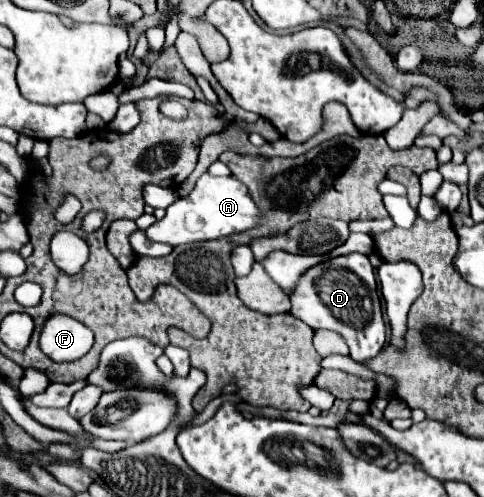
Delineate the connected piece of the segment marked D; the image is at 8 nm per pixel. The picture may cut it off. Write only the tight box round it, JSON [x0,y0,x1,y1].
[290,253,386,363]

